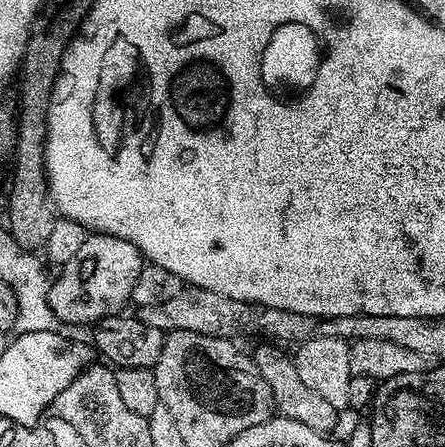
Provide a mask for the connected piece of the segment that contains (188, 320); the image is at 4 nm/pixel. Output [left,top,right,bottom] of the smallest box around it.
[135,287,318,343]

